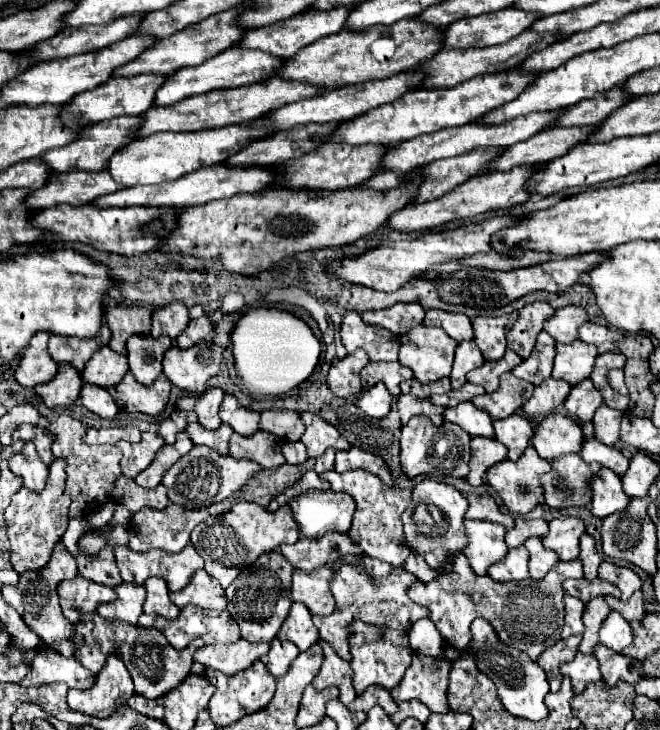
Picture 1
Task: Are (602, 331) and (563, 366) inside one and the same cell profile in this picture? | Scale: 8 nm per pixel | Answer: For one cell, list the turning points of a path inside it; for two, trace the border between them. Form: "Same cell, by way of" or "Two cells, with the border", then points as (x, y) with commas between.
Two cells, with the border (579, 339), (582, 342), (586, 342), (586, 344), (593, 344), (598, 349), (599, 353)

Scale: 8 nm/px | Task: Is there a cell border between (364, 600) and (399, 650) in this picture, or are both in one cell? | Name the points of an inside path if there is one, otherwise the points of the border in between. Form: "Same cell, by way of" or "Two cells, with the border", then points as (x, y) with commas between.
Two cells, with the border (349, 661), (351, 660), (351, 654), (348, 628), (354, 620), (363, 620), (375, 626), (387, 626), (393, 628), (393, 630), (407, 632)

